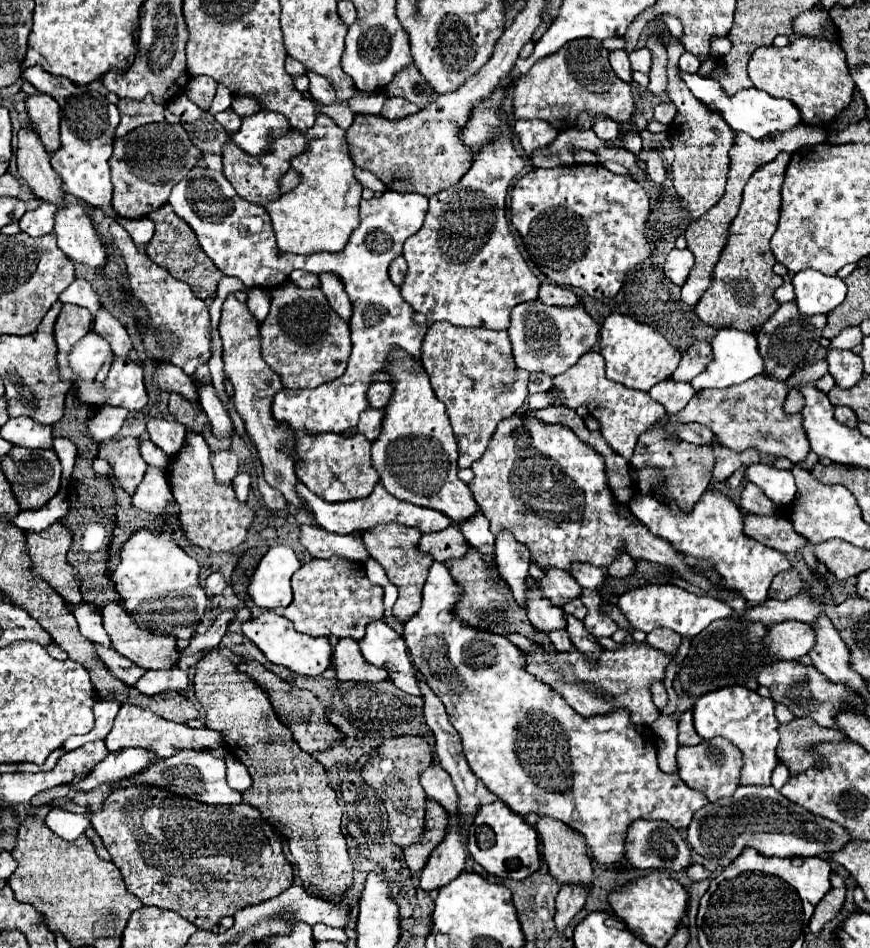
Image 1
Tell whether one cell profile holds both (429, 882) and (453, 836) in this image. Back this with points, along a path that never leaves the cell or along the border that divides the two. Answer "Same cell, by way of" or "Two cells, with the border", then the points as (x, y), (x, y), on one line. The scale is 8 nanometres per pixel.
Same cell, by way of (431, 880)

